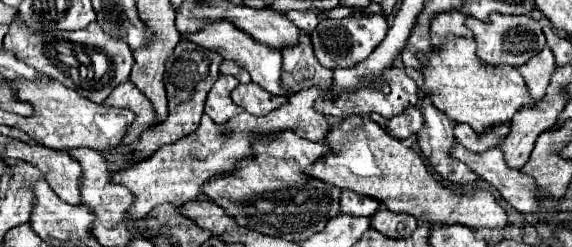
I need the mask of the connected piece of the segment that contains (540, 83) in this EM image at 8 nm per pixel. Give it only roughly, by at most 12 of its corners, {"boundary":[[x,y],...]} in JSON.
{"boundary":[[550,47],[518,67],[532,99],[544,97],[556,69]]}

